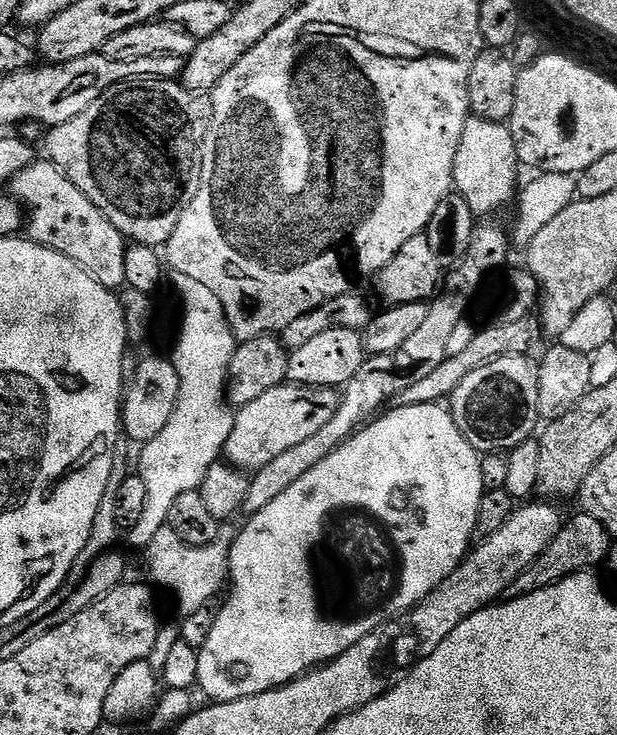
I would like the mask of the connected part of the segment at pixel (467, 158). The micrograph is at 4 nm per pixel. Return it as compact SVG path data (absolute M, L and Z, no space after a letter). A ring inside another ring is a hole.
M477 116L469 118L462 130L462 142L458 142L458 154L454 154L452 182L455 191L466 198L466 206L470 206L473 214L480 218L491 217L496 214L491 212L517 199L516 168L516 147L507 123L486 122Z

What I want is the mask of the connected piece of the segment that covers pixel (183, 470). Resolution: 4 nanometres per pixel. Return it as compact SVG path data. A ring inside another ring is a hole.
M177 275L175 279L176 292L184 303L185 312L180 341L177 342L176 349L170 353L174 370L178 370L180 397L174 406L174 414L170 414L170 422L166 422L166 426L162 426L162 432L139 449L138 475L142 478L142 482L146 482L146 506L142 506L142 514L129 529L133 542L138 546L145 546L159 528L167 525L170 506L179 496L197 491L202 486L202 478L206 478L206 470L210 470L210 466L221 459L224 441L228 439L228 432L232 429L234 419L233 413L231 411L228 413L226 381L229 379L228 367L232 361L232 354L236 351L238 343L236 335L232 333L227 319L220 318L224 316L224 307L220 305L214 293L206 290L198 282L194 282L194 278Z

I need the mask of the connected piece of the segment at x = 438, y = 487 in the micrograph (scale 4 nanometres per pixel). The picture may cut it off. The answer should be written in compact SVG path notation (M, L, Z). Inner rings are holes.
M419 404L418 406L393 407L393 412L385 411L377 415L375 419L364 425L356 435L351 436L345 444L339 444L329 456L322 458L314 470L302 474L286 494L278 494L274 502L267 504L258 514L254 514L248 521L248 525L241 527L233 546L228 551L226 563L226 580L232 589L228 592L228 601L221 606L220 612L215 613L216 621L210 630L210 638L206 638L203 648L199 649L198 658L198 678L196 684L209 697L212 702L225 704L238 698L246 698L254 694L262 694L271 688L278 688L282 684L289 684L298 676L303 676L305 672L328 661L338 658L354 641L362 635L362 629L356 624L324 624L320 616L316 616L316 604L312 604L312 584L308 584L308 544L312 544L312 539L316 536L316 531L320 529L320 516L328 512L328 508L336 508L336 504L364 504L364 508L372 508L388 528L392 528L392 536L396 536L396 544L400 544L400 552L404 552L404 588L400 588L400 600L396 600L396 608L401 614L407 613L408 609L415 608L439 586L447 576L464 561L465 556L470 551L470 545L474 540L476 530L476 519L478 518L478 502L484 497L486 491L484 479L482 478L482 466L480 465L481 453L477 452L470 442L456 428L456 423L451 411L442 410L440 404Z

